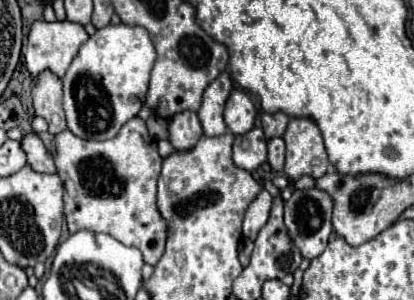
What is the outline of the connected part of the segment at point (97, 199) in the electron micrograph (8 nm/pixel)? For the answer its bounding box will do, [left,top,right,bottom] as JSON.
[51,117,167,265]

